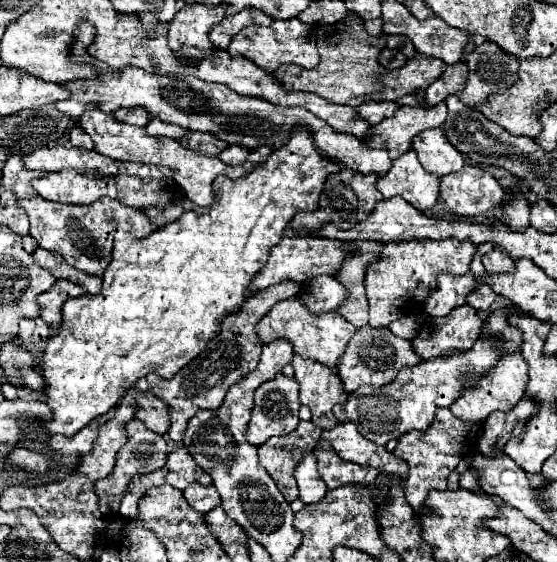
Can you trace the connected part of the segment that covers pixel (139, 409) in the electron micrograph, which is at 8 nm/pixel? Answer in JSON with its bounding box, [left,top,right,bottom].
[134,391,170,435]

